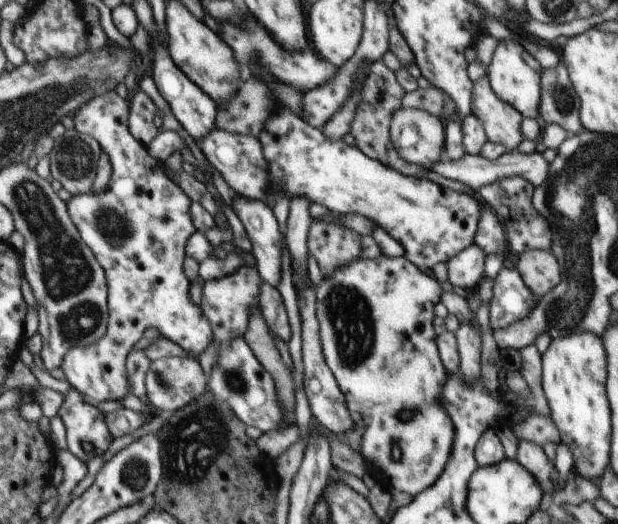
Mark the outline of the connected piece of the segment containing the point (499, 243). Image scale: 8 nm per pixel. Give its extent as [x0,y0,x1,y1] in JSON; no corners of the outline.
[474,205,507,255]

